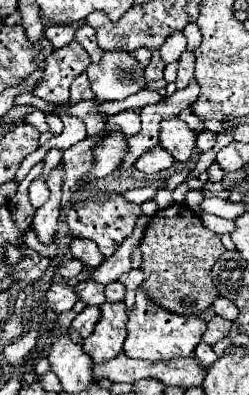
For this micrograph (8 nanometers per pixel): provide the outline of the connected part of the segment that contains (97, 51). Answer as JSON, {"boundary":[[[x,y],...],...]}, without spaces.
{"boundary":[[[83,25],[77,29],[75,33],[75,41],[79,41],[79,45],[89,53],[91,61],[93,63],[99,63],[101,57],[103,57],[103,49],[97,45],[97,35],[95,35],[95,29],[91,25]]]}

